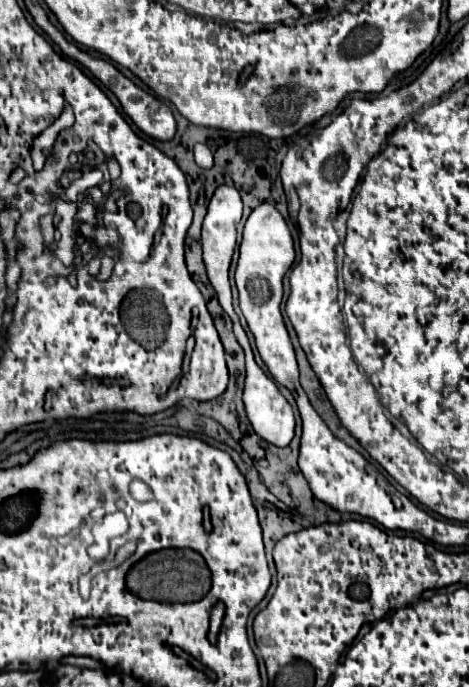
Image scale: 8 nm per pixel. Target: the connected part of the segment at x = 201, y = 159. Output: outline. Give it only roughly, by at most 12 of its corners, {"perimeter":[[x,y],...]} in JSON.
{"perimeter":[[204,144],[194,146],[194,160],[202,169],[214,164],[213,153]]}

